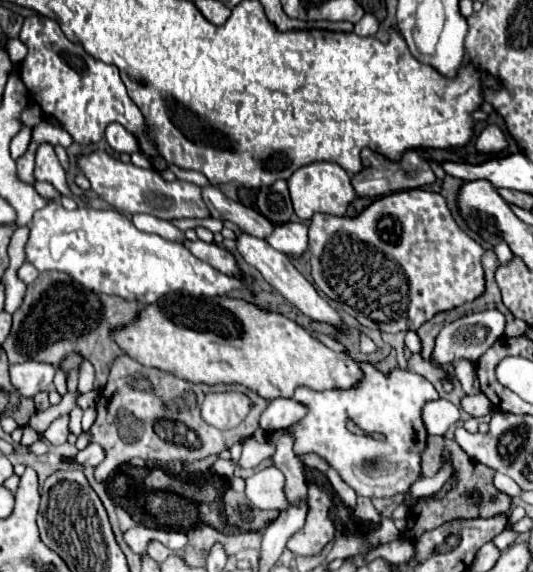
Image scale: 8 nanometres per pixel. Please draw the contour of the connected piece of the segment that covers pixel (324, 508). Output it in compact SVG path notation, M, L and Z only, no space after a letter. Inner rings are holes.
M314 482L310 484L310 492L308 492L308 518L306 518L306 526L302 530L298 530L290 540L288 540L288 548L298 554L298 556L312 556L318 554L326 542L332 540L334 536L334 524L330 520L330 496L326 492L322 492Z

